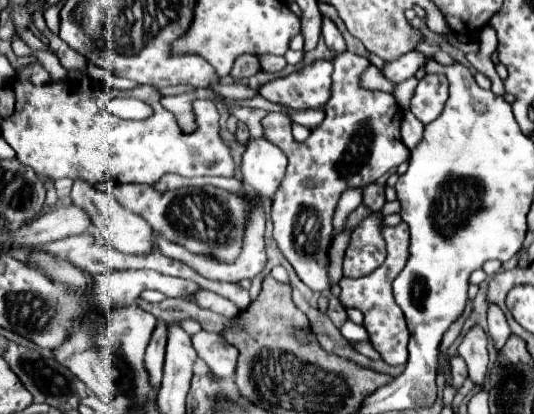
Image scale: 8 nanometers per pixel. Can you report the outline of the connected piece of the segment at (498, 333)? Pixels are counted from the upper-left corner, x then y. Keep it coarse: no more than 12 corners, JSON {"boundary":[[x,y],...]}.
{"boundary":[[489,307],[489,337],[497,351],[511,331],[499,307]]}

